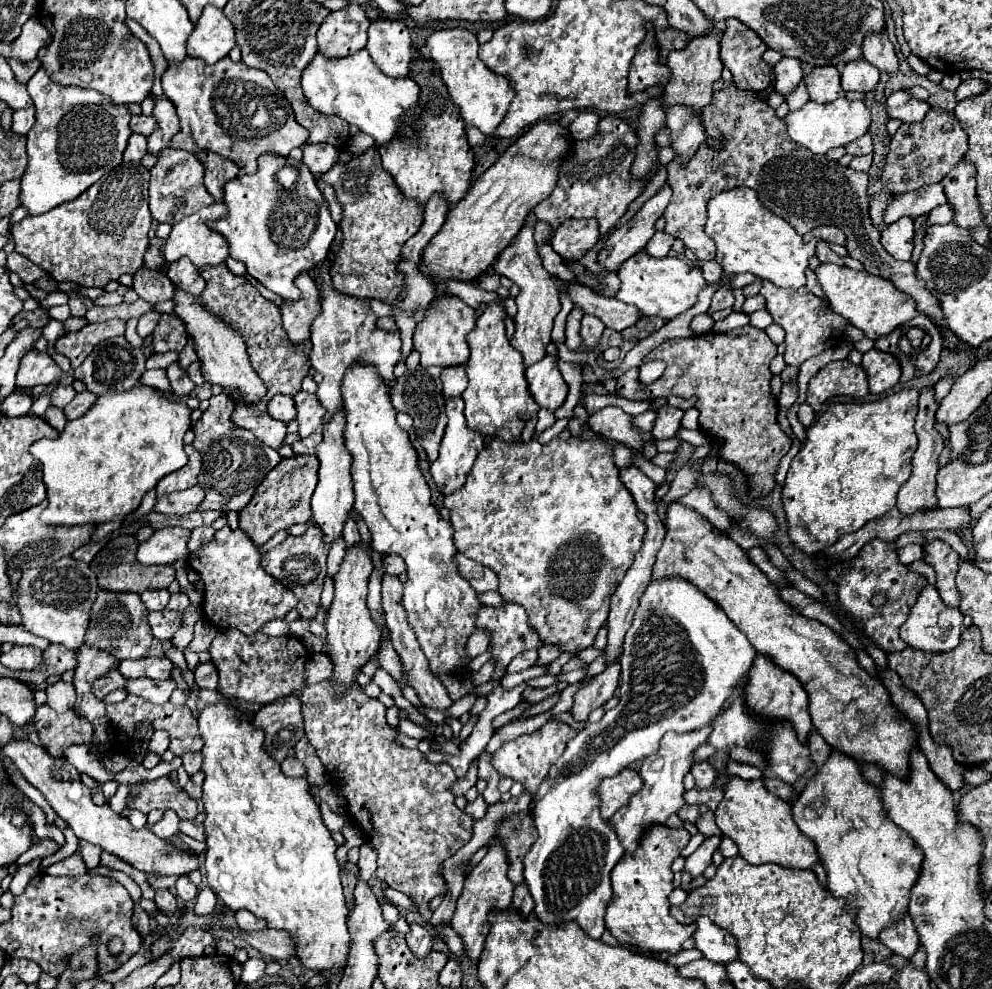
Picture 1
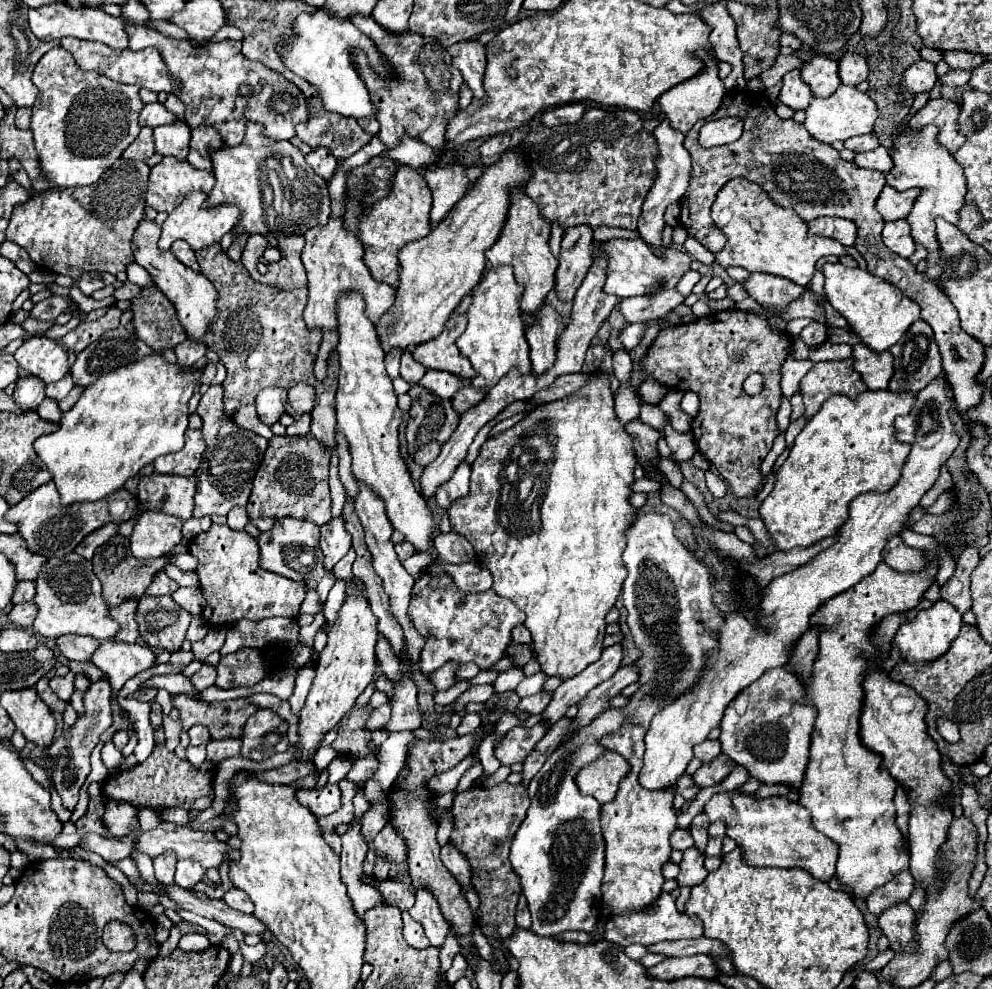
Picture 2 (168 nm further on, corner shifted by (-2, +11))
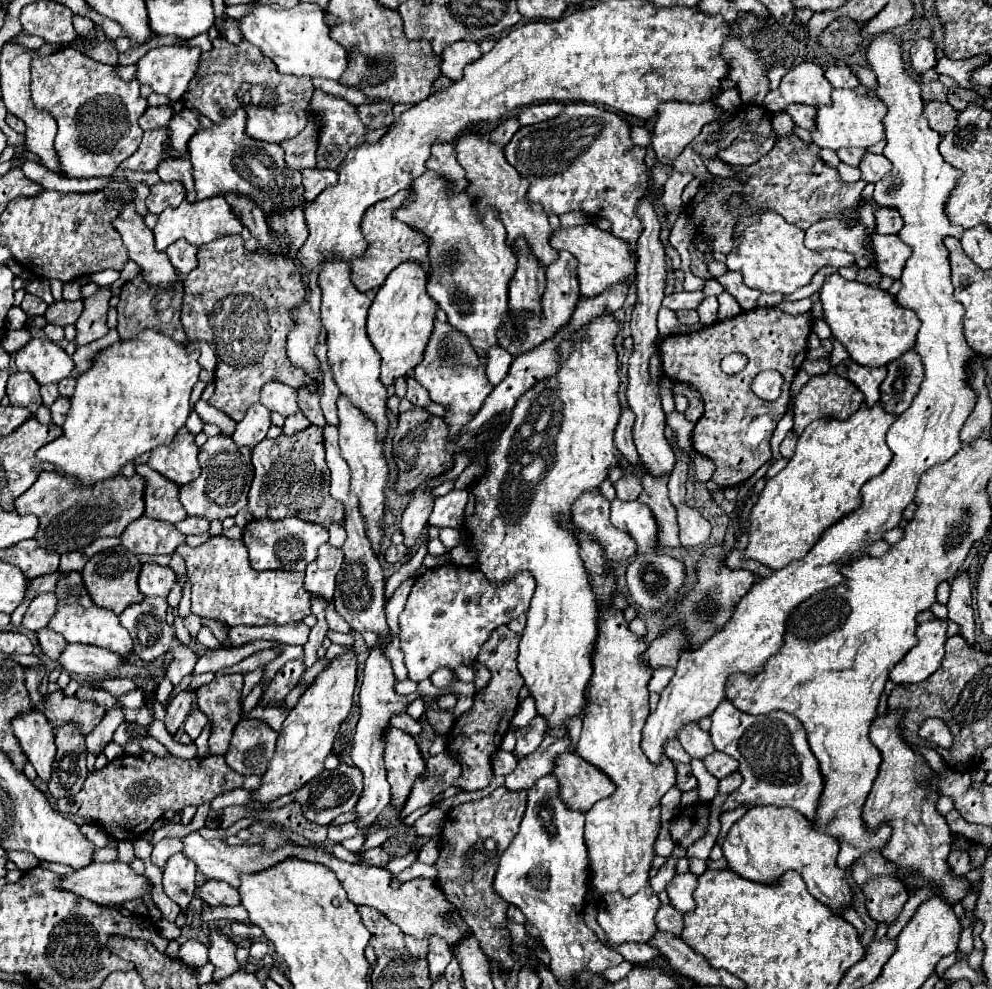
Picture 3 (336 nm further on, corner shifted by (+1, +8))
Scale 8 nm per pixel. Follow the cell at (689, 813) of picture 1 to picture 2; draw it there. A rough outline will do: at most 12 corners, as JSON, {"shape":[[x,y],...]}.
{"shape":[[692,775],[680,777],[676,791],[684,799],[694,799],[700,787]]}

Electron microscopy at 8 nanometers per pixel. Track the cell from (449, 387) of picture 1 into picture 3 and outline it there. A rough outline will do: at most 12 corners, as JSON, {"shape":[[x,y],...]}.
{"shape":[[409,374],[407,396],[413,406],[429,406],[429,392]]}

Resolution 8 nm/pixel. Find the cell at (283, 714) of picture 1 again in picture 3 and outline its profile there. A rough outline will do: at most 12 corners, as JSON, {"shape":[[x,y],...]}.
{"shape":[[241,720],[225,762],[241,774],[263,776],[277,732]]}

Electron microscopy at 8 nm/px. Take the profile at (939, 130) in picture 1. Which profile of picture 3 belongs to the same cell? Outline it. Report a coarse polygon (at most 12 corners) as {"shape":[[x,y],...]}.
{"shape":[[927,102],[923,114],[945,136],[959,112],[947,102]]}

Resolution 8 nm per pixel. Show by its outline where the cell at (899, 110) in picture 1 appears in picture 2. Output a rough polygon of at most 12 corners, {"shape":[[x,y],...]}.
{"shape":[[916,61],[904,73],[912,93],[930,91],[936,81],[934,63]]}

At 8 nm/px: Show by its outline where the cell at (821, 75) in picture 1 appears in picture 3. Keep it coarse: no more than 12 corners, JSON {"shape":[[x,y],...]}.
{"shape":[[819,64],[787,72],[763,106],[831,104],[831,84]]}

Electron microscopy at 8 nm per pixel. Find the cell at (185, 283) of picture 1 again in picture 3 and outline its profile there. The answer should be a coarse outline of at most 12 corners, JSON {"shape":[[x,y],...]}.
{"shape":[[173,242],[167,252],[181,274],[197,266],[197,246]]}

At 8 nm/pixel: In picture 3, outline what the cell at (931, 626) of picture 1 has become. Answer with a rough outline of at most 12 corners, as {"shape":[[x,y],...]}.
{"shape":[[947,618],[917,626],[919,644],[895,664],[895,684],[917,684],[945,656]]}

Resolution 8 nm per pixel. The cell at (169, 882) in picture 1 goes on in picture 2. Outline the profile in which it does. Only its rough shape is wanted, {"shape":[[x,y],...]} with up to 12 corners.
{"shape":[[132,859],[114,863],[126,877],[138,879],[140,873]]}

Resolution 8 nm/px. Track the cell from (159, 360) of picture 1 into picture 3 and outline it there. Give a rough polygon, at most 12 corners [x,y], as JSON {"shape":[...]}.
{"shape":[[206,342],[190,343],[188,353],[196,348],[200,352],[199,364],[213,372],[217,364],[215,351]]}

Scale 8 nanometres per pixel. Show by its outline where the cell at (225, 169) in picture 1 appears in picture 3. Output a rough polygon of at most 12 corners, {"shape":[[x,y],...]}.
{"shape":[[185,108],[175,114],[171,146],[185,158],[189,140],[201,128],[213,128],[207,116]]}

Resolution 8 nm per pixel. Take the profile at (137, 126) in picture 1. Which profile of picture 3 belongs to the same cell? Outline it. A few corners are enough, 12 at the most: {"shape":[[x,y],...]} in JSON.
{"shape":[[171,106],[147,108],[139,118],[143,130],[167,128],[171,122]]}

